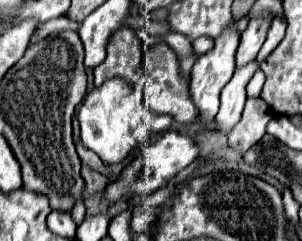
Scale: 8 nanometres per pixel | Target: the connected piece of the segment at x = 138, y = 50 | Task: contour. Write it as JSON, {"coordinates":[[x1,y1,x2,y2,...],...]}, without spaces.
{"coordinates":[[118,29,108,45,106,45,106,61,94,69,94,87,100,87,100,83,120,77,126,79,130,85,138,85,142,73,140,63,142,63,142,41,136,37,134,29]]}

